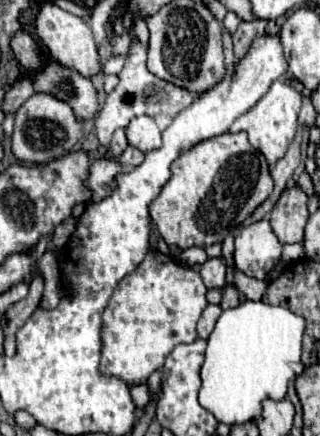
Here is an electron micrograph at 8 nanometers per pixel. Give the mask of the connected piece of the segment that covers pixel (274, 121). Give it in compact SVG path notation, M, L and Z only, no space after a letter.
M276 80L270 90L258 100L258 104L248 110L246 114L242 114L232 126L230 132L238 132L244 130L248 134L250 144L260 150L264 154L264 158L268 160L268 164L276 164L288 150L288 146L294 140L294 134L298 130L298 112L300 112L300 104L302 104L302 96L298 94L298 90L294 90L288 82L284 80Z

